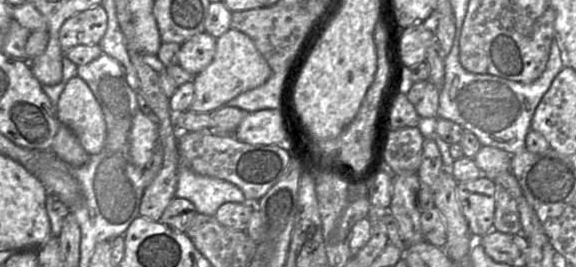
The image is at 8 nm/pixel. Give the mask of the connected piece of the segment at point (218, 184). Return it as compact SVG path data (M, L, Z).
M180 158L175 197L189 200L194 204L198 213L207 216L214 216L219 207L225 203L247 202L244 193L234 184L221 179L199 175L185 166L181 166Z

